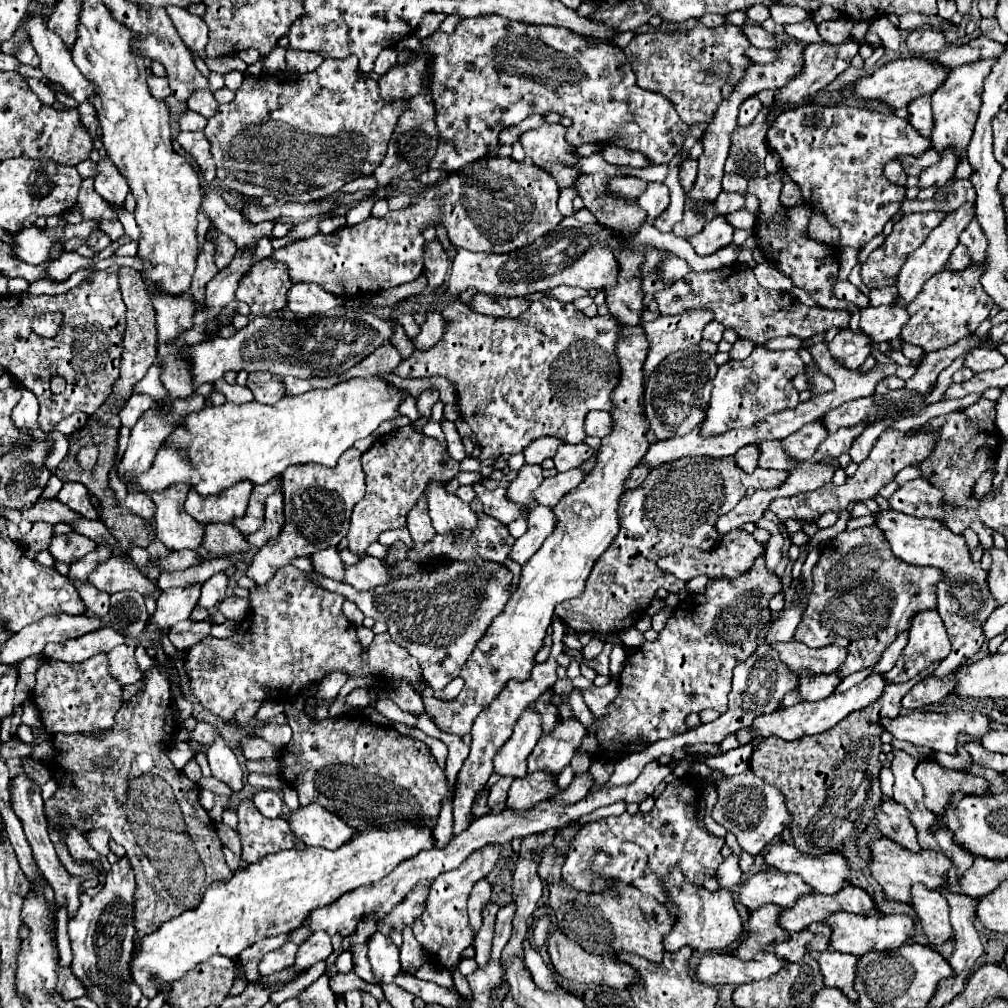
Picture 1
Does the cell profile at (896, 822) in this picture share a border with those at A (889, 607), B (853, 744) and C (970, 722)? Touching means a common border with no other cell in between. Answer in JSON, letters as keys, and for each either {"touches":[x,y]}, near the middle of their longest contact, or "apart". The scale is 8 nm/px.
{"A":"apart","B":{"touches":[878,810]},"C":"apart"}

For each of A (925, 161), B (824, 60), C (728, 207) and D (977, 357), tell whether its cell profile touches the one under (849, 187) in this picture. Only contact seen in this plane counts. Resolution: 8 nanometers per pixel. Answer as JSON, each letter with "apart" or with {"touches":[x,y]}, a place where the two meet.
{"A":{"touches":[913,155]},"B":{"touches":[783,108]},"C":"apart","D":"apart"}

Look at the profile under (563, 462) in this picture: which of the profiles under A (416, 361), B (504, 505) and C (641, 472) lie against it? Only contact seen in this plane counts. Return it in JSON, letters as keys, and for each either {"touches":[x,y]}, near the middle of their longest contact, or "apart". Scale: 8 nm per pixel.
{"A":{"touches":[573,443]},"B":"apart","C":"apart"}

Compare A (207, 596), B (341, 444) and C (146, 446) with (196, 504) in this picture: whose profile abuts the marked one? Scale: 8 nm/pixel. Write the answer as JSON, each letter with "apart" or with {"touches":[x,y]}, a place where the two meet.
{"A":"apart","B":{"touches":[222,490]},"C":"apart"}

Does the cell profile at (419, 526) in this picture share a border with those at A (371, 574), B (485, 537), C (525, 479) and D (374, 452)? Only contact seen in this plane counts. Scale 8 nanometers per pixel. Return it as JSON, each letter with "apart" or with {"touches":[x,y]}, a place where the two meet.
{"A":"apart","B":{"touches":[425,541]},"C":"apart","D":{"touches":[412,508]}}

